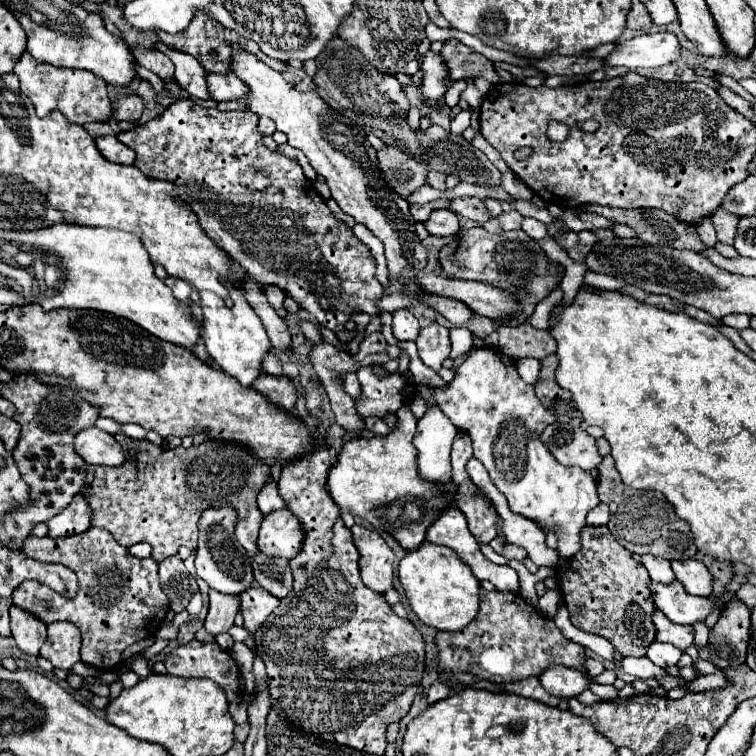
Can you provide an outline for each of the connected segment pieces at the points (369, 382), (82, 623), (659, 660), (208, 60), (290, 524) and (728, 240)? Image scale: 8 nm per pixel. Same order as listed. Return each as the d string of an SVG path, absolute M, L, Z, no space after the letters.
M372 366L360 368L358 380L362 386L362 394L356 400L356 410L360 418L384 418L388 414L394 414L416 392L416 386L408 384L398 372L378 378L372 372Z
M90 528L68 538L38 538L28 536L22 550L28 558L40 562L58 562L78 576L78 592L74 598L60 596L42 582L22 582L12 600L16 606L36 614L46 624L68 620L82 632L82 662L98 670L116 670L122 662L122 652L134 642L154 636L168 612L168 598L160 588L158 564L152 558L136 558L128 548L120 546L110 532Z
M652 642L648 646L648 654L646 654L656 666L660 668L666 668L666 666L674 666L678 664L680 656L682 656L682 650L678 650L676 646L670 646L670 644L662 644L662 642Z
M194 14L190 26L188 26L186 30L178 32L178 34L166 34L166 32L162 32L162 30L156 30L156 34L158 34L158 38L160 38L166 46L176 48L176 50L180 50L180 52L186 52L186 54L194 56L194 58L204 66L206 72L216 72L216 74L226 74L226 72L230 72L230 44L232 44L232 42L242 44L248 52L256 54L266 66L270 66L270 68L274 68L274 70L278 70L278 72L284 72L284 68L286 68L284 62L274 60L274 58L268 58L266 54L262 54L262 50L256 46L254 40L248 40L248 38L242 40L242 36L240 36L238 32L226 30L224 26L220 26L220 24L218 24L212 16L208 16L208 14Z
M282 508L264 518L258 536L258 548L270 556L294 558L302 550L304 538L306 534L300 520L288 508Z
M718 208L710 218L712 218L712 224L714 224L718 240L724 242L724 244L732 244L734 242L734 234L736 234L736 226L738 226L740 218L736 214L730 214L724 208Z

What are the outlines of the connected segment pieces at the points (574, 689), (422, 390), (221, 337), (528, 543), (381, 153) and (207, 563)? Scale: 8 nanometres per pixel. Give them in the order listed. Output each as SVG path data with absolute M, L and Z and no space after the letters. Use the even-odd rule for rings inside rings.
M548 666L542 674L540 674L540 682L544 686L544 690L548 690L554 696L564 696L564 698L574 698L580 692L588 690L588 686L592 682L600 682L600 684L612 684L612 680L616 678L616 674L612 670L604 670L600 676L586 676L582 672L578 672L576 668L566 668L566 666Z
M418 386L418 396L426 398L432 406L424 418L418 420L414 434L414 448L418 450L418 470L424 480L450 484L452 466L450 448L458 428L438 410L428 386Z
M228 286L230 298L232 298L232 308L224 304L220 296L214 296L210 292L202 292L202 312L204 312L204 342L206 342L206 352L214 358L214 362L230 376L234 376L242 386L252 386L252 382L262 374L262 358L270 352L270 340L268 334L258 320L256 312L250 308L246 298L242 296L240 290Z
M508 506L496 510L502 518L502 536L506 538L506 542L522 546L526 550L526 558L530 558L536 566L554 566L558 562L558 552L546 546L546 534L538 530L536 522L514 514Z
M384 144L384 148L378 150L378 168L382 178L386 180L386 186L390 186L390 190L394 190L404 200L408 200L412 192L422 188L428 178L424 164L416 162L412 156L390 144Z
M220 506L220 508L208 508L202 512L200 522L198 522L198 548L196 548L196 574L214 590L224 592L224 594L242 594L250 586L254 586L254 576L252 568L248 564L246 550L238 544L234 536L238 514L232 506Z

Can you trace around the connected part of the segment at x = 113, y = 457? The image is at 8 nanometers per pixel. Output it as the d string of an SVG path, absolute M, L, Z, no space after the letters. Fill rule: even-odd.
M100 428L82 430L82 434L74 438L74 448L90 466L122 466L126 462L126 452L120 442Z

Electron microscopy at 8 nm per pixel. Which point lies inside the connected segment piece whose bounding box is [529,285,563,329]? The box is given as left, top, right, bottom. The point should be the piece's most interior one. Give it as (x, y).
(540, 318)

